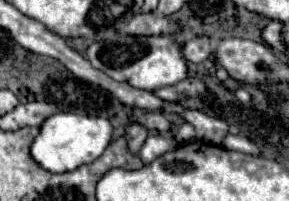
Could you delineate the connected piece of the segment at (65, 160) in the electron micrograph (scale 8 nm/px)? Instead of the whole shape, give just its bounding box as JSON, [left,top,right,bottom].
[30,112,112,174]

